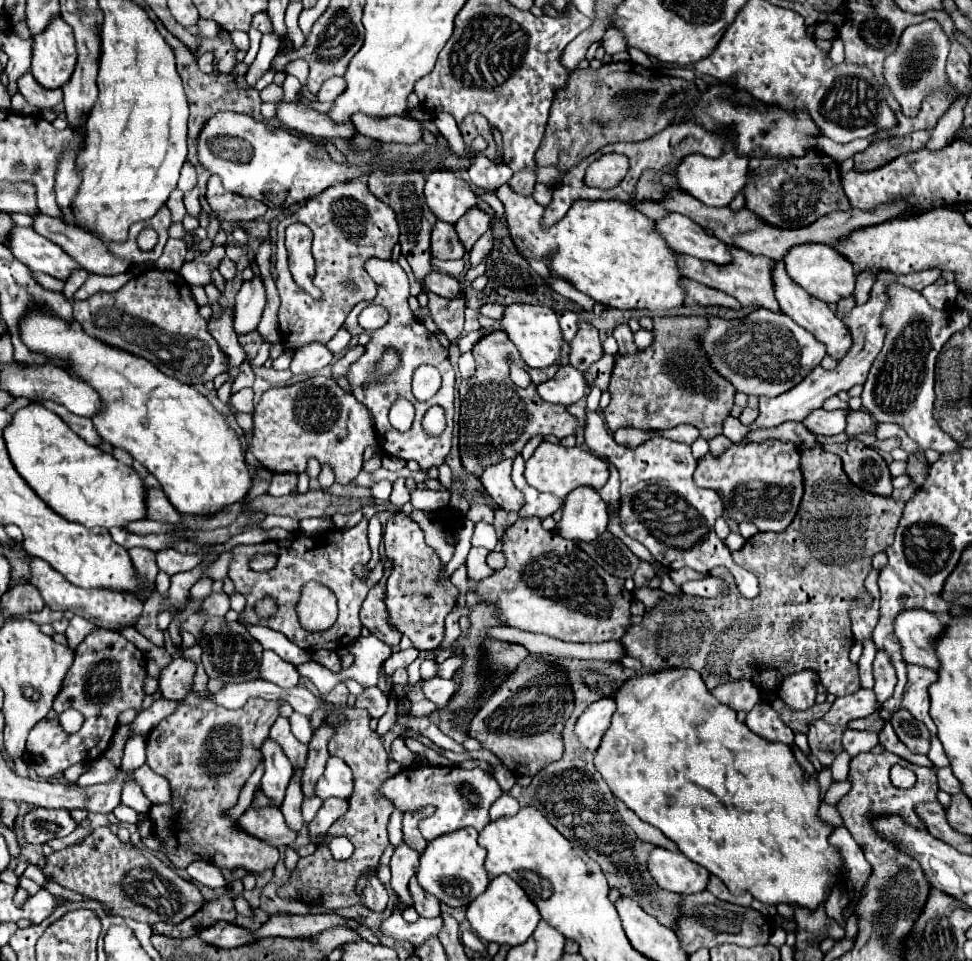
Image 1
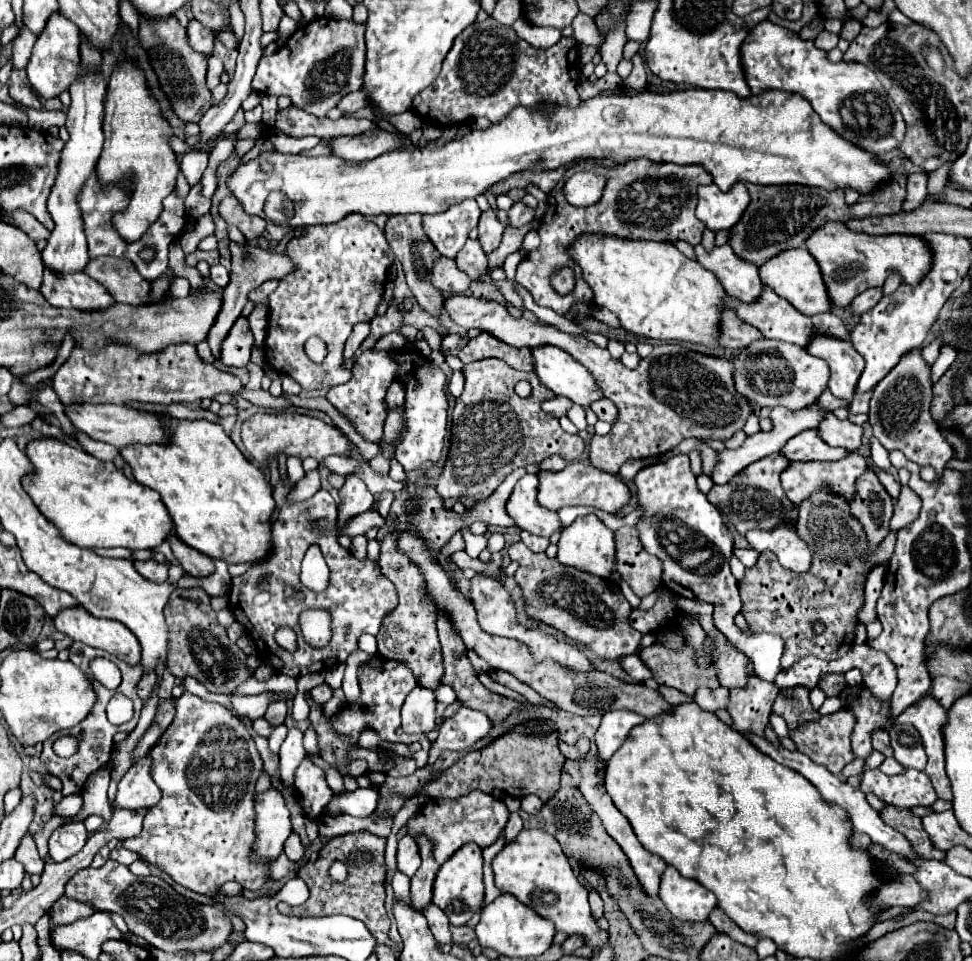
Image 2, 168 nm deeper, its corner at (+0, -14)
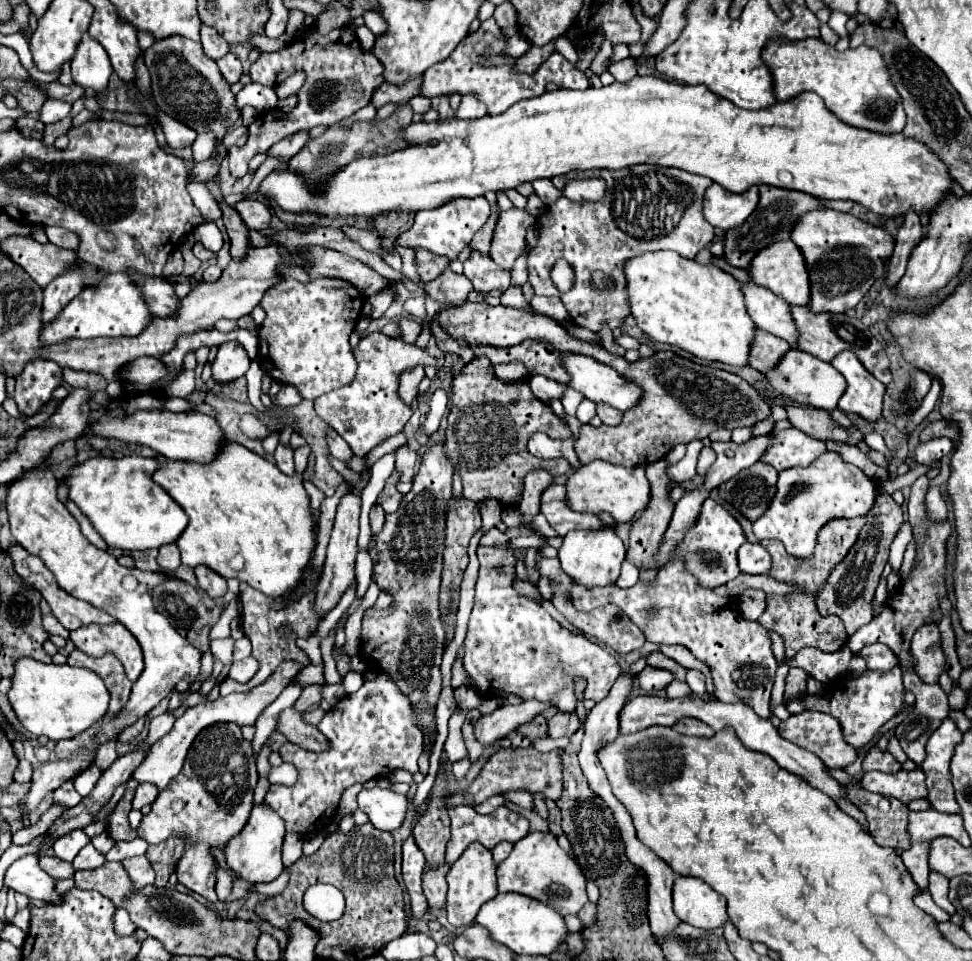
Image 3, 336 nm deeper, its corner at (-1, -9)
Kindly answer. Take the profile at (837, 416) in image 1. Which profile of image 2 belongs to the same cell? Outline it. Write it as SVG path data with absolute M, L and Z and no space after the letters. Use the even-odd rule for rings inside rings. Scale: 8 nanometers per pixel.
M808 429L790 439L780 451L788 463L808 463L808 461L836 461L848 455L846 449L826 445L816 429Z

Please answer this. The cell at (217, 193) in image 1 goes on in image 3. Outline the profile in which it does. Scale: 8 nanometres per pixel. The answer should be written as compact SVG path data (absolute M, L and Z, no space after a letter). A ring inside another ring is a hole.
M245 198L241 202L237 202L233 206L239 216L243 218L245 226L249 230L265 230L269 228L269 222L271 222L271 212L269 212L269 206L263 204L261 200L255 200L255 198Z

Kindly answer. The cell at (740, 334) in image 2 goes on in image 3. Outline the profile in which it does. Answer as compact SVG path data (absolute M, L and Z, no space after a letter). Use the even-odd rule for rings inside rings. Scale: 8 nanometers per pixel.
M755 328L755 338L753 338L753 346L749 352L749 362L755 370L765 372L767 368L775 366L775 362L785 354L785 350L791 348L787 346L787 342L779 336L773 336L761 328Z

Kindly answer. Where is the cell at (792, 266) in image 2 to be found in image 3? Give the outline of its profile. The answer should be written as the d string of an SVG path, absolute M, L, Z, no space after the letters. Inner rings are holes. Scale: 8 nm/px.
M791 240L787 242L777 242L771 246L765 246L763 252L759 252L751 266L749 266L749 274L755 280L755 284L759 286L767 286L775 296L783 298L789 304L797 304L797 306L807 306L809 298L811 298L811 284L809 284L809 272L807 272L807 264L803 258L803 252L799 250L799 246Z

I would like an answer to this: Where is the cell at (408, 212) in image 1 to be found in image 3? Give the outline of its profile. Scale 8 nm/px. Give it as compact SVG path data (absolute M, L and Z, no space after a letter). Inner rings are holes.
M425 248L415 250L415 268L423 284L435 280L445 268L449 266L449 260L443 256L437 256Z

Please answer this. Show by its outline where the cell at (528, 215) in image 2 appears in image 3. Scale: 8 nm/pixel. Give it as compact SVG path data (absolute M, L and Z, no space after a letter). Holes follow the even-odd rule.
M511 208L499 214L499 222L493 234L493 244L489 256L495 264L511 270L515 260L525 250L525 230L527 226L535 224L535 218L521 208Z

